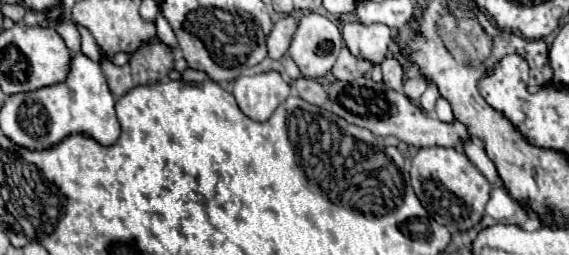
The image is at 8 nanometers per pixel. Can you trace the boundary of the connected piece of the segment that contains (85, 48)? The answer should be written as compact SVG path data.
M77 26L77 30L81 32L81 38L83 38L81 52L83 52L85 56L89 56L93 62L99 62L99 58L101 58L101 50L99 50L99 46L95 44L93 36L89 34L89 30L87 30L87 28L83 28L83 26Z

